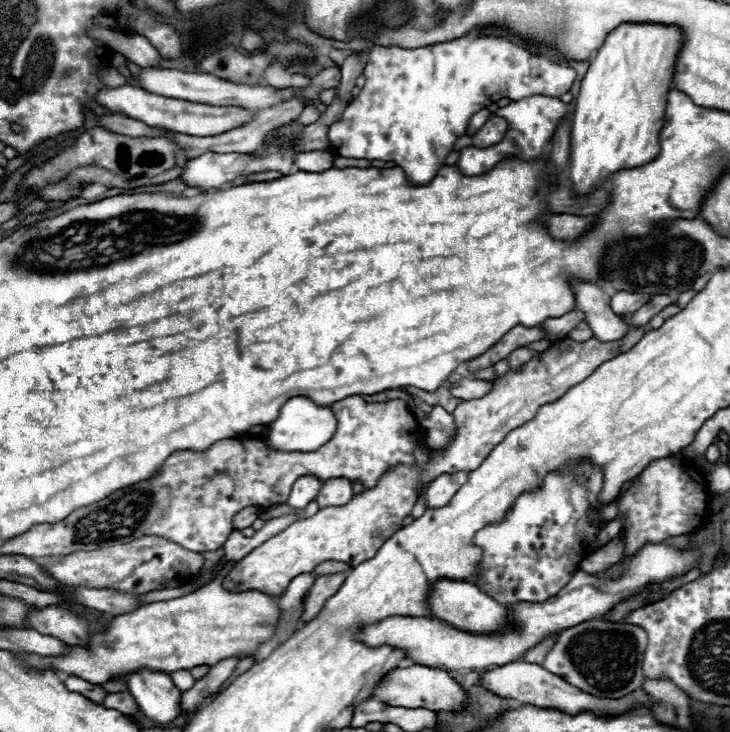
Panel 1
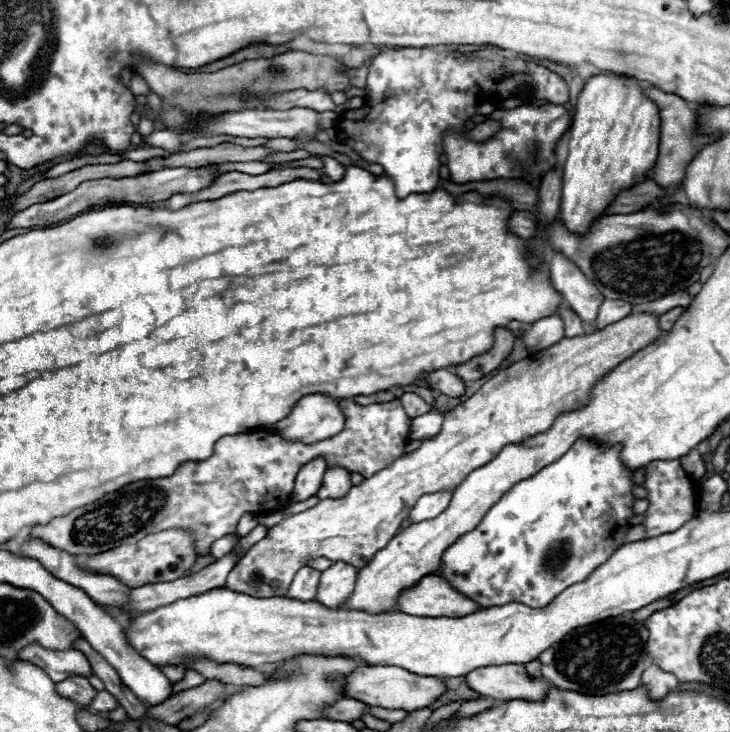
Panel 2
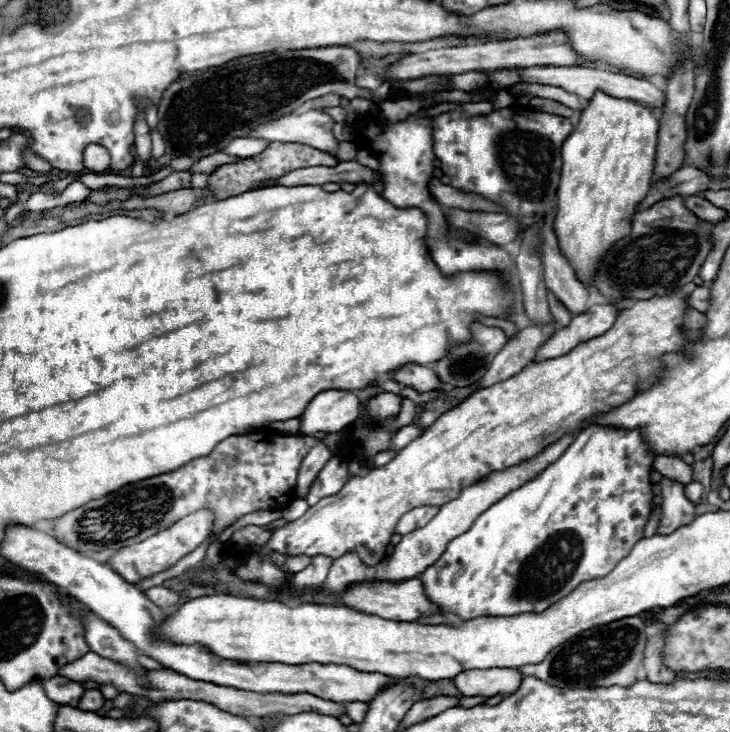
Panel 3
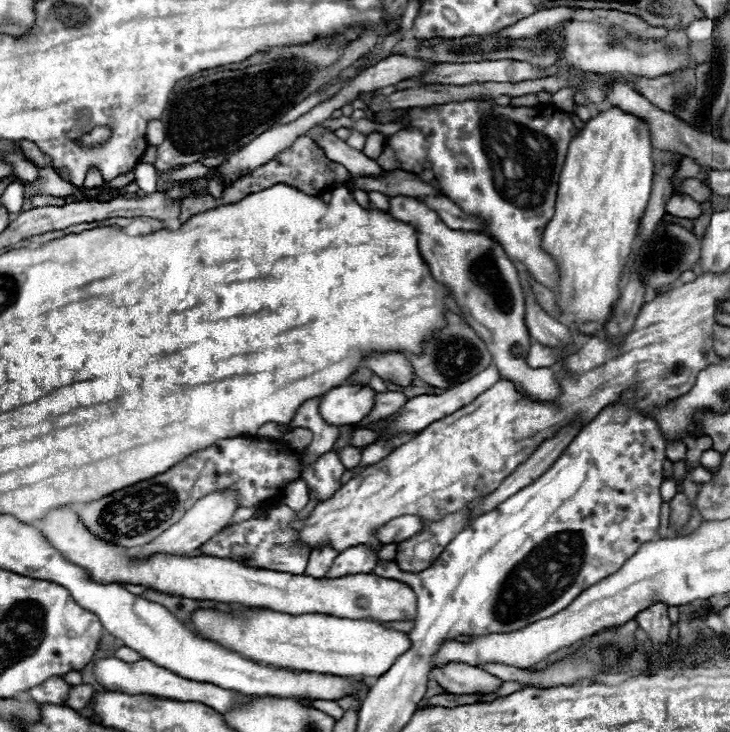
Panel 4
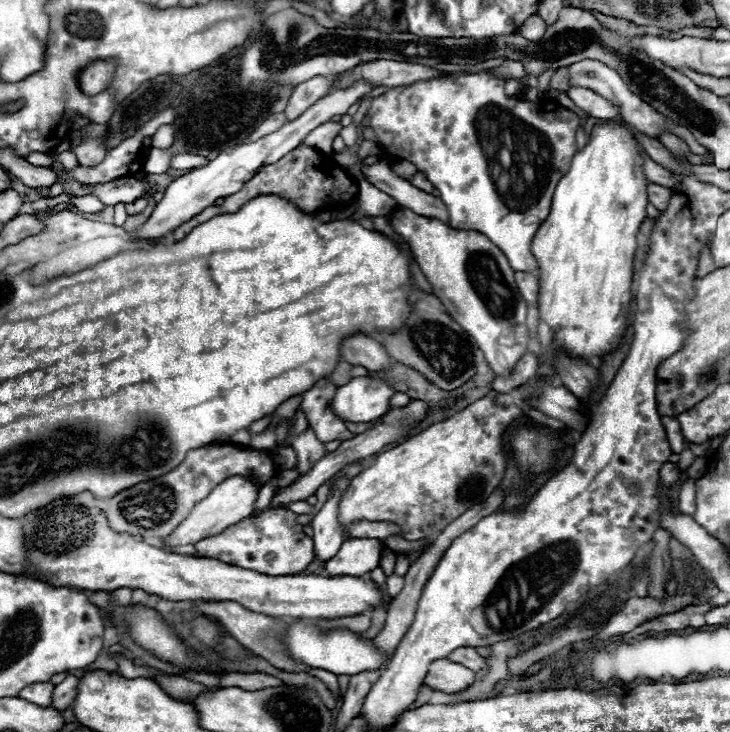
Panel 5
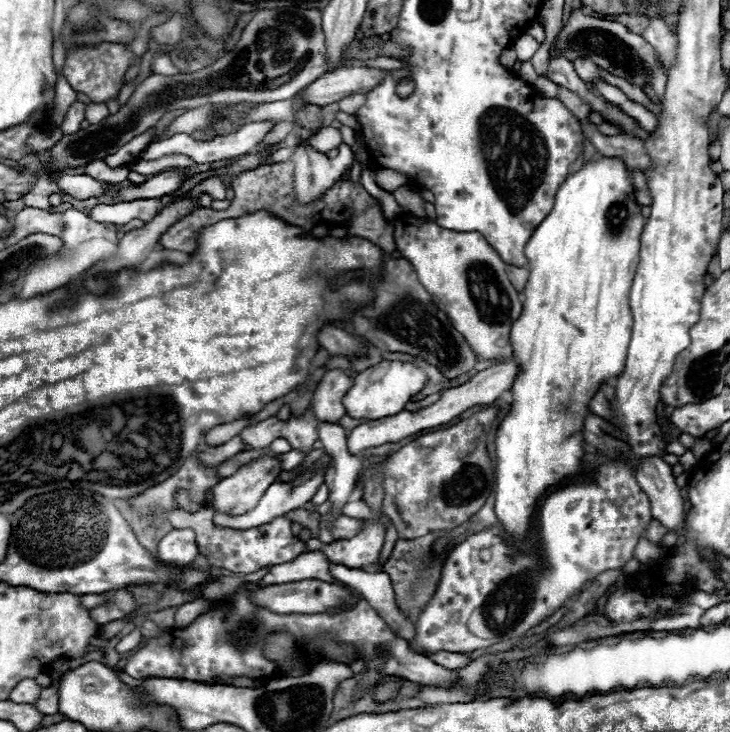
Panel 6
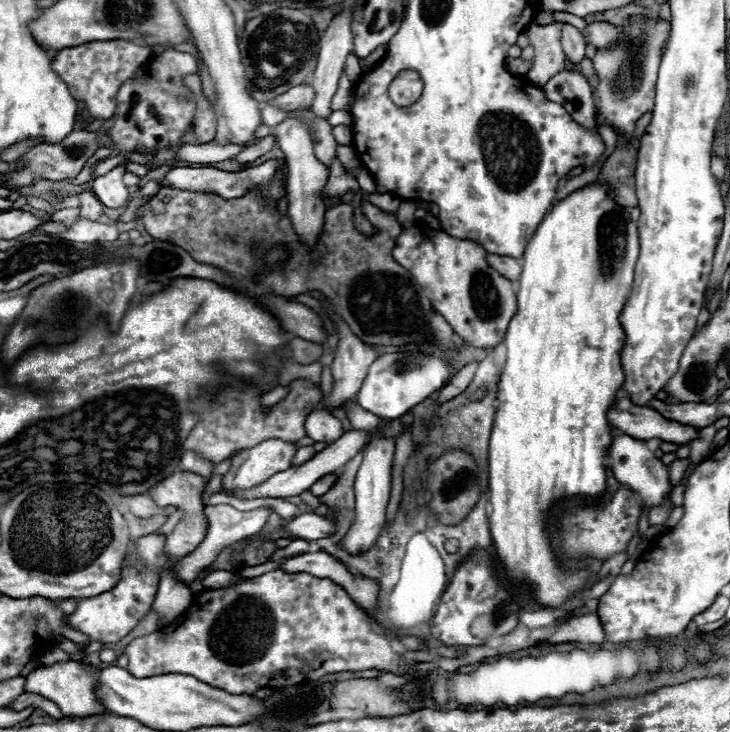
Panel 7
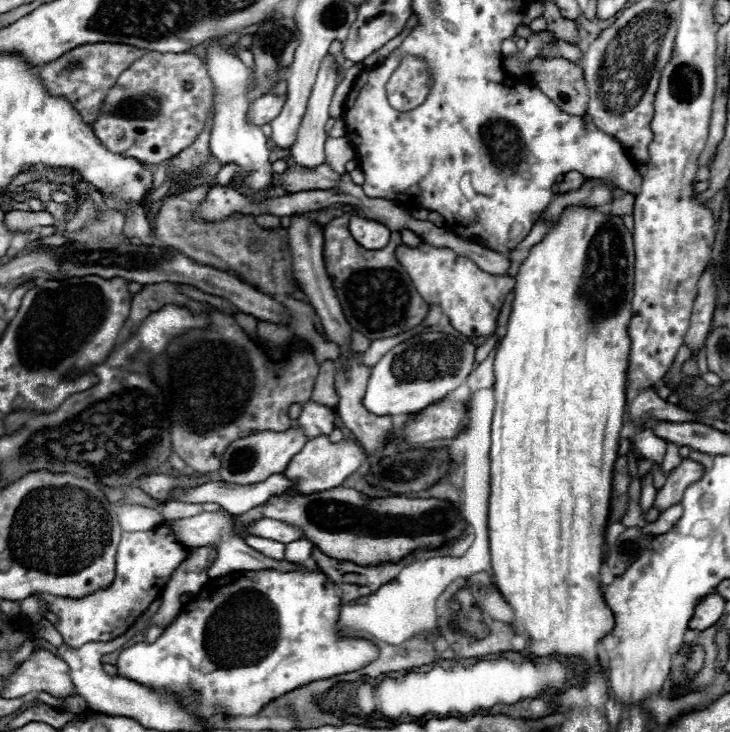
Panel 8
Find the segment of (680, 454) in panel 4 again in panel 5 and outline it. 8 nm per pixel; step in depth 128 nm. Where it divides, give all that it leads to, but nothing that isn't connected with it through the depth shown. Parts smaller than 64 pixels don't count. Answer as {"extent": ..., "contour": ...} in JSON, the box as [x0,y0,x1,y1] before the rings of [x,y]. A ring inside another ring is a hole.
{"extent":[662,416,686,454],"contour":[[[664,416],[662,418],[662,424],[664,424],[664,430],[666,430],[666,436],[668,436],[668,442],[670,442],[670,448],[674,454],[680,454],[686,446],[686,440],[682,436],[682,430],[680,430],[680,424],[674,416]]]}

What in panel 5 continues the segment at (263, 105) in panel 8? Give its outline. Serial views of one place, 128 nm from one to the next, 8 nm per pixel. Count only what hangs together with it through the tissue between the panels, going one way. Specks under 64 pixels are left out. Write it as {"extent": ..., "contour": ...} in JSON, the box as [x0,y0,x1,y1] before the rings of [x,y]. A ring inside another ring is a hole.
{"extent":[332,60,442,90],"contour":[[[376,60],[368,64],[360,64],[348,72],[338,74],[332,90],[338,88],[350,88],[350,84],[358,84],[360,80],[376,86],[406,86],[418,80],[440,76],[442,72],[436,68],[428,68],[422,64],[406,64],[406,62],[394,62],[394,60]]]}

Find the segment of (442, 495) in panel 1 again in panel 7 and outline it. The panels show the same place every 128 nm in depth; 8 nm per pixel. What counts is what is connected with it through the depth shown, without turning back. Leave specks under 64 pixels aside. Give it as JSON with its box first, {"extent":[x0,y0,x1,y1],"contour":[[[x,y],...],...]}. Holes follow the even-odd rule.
{"extent":[286,514,336,540],"contour":[[[300,514],[292,518],[286,528],[290,538],[304,538],[304,540],[318,540],[318,538],[328,538],[334,534],[336,524],[318,516],[318,514]]]}

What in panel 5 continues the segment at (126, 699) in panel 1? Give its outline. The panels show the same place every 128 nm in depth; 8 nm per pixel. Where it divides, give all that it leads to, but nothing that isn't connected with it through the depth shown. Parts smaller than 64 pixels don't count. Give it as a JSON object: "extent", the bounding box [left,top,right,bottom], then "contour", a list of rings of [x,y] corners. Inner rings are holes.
{"extent":[50,674,78,710],"contour":[[[68,674],[60,684],[56,684],[54,686],[54,692],[52,692],[50,706],[56,708],[56,710],[66,710],[74,702],[76,684],[78,684],[78,678],[72,676],[72,674]]]}

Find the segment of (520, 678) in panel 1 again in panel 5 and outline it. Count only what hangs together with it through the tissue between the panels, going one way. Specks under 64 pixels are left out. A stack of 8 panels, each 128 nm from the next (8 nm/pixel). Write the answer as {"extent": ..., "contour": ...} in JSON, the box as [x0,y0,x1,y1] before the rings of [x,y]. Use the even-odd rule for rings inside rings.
{"extent":[424,658,474,694],"contour":[[[448,658],[434,660],[424,676],[424,684],[432,690],[440,690],[444,694],[462,692],[462,688],[474,682],[474,672],[462,664],[454,664]]]}

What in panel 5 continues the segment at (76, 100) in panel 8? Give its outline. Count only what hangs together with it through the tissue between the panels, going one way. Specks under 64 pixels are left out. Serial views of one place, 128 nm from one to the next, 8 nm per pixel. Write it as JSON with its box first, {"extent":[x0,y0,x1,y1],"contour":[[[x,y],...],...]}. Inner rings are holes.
{"extent":[78,60,114,96],"contour":[[[96,60],[78,72],[78,84],[88,96],[96,96],[110,86],[114,78],[114,60]]]}

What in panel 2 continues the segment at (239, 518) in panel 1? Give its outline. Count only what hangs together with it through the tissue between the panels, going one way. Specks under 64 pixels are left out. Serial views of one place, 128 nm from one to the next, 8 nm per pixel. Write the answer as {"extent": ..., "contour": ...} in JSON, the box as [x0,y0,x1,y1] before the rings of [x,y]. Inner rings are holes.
{"extent":[236,512,258,536],"contour":[[[248,512],[248,514],[244,514],[244,516],[242,516],[242,520],[238,522],[236,534],[238,534],[238,536],[248,536],[256,526],[258,526],[258,518],[256,518],[256,514]]]}

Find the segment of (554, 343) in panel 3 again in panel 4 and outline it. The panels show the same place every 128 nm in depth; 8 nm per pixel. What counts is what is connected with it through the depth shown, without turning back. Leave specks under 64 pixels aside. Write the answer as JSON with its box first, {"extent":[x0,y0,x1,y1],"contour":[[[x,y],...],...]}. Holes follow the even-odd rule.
{"extent":[526,342,556,368],"contour":[[[534,342],[530,346],[530,352],[526,356],[526,364],[530,364],[530,368],[550,368],[556,362],[556,352],[550,348],[544,348],[542,344]]]}

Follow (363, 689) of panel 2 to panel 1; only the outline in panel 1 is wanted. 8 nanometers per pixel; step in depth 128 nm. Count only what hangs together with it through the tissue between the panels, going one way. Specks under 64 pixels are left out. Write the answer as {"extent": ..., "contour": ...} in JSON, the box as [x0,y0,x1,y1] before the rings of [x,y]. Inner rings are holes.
{"extent":[374,664,466,712],"contour":[[[414,664],[412,668],[394,668],[392,672],[388,672],[374,686],[374,698],[382,700],[384,704],[402,704],[404,708],[434,708],[434,712],[438,710],[460,712],[466,702],[464,690],[456,680],[448,676],[448,672],[418,664]]]}

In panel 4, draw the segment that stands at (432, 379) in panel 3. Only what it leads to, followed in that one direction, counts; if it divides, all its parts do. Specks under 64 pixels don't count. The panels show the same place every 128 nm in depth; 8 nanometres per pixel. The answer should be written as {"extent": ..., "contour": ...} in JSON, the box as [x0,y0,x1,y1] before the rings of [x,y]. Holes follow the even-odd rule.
{"extent":[364,352,414,386],"contour":[[[386,352],[386,354],[370,354],[364,358],[364,366],[370,368],[374,374],[378,374],[382,380],[390,380],[398,386],[408,386],[414,380],[414,372],[406,356],[398,352]]]}

